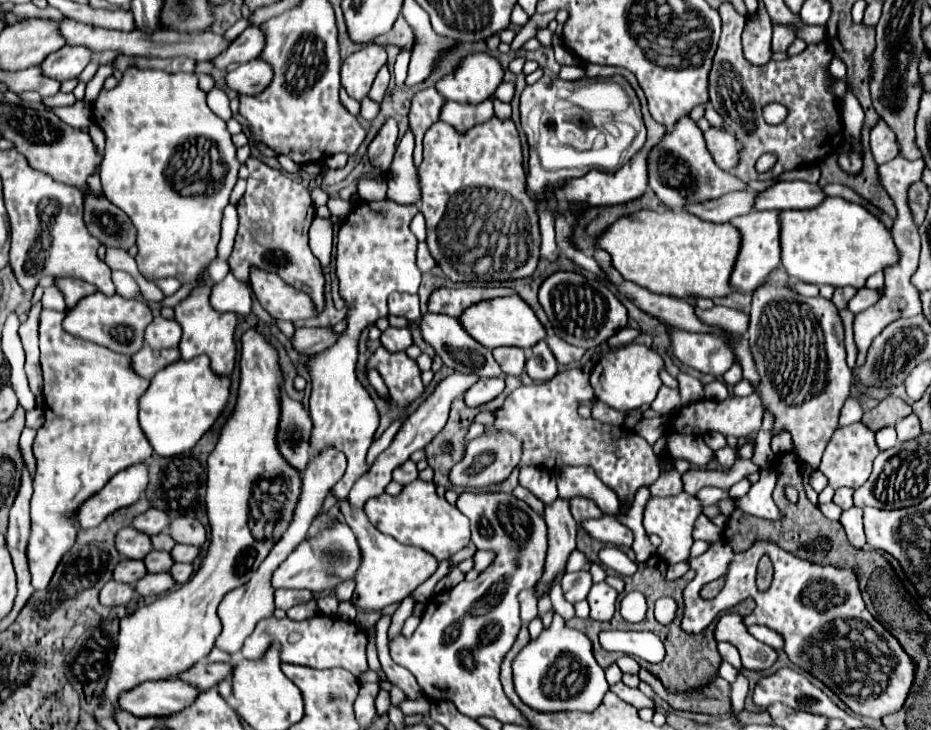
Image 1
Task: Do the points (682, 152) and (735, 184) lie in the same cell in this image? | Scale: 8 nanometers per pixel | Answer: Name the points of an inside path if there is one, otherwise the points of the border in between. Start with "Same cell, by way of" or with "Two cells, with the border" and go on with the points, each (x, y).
Same cell, by way of (705, 158), (709, 165)

